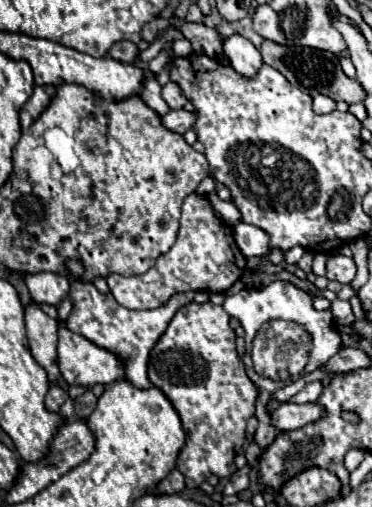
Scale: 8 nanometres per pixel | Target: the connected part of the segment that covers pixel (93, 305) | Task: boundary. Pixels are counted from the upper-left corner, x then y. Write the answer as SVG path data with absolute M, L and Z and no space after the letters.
M74 281L74 283L70 283L70 293L68 295L70 295L72 305L74 305L72 311L70 311L70 317L68 317L68 329L82 335L82 337L86 337L94 345L114 353L124 363L124 367L128 367L124 377L134 387L150 389L152 383L148 381L148 375L146 375L148 353L154 347L154 343L160 339L160 335L166 331L166 327L168 327L170 319L174 317L174 313L182 305L188 305L194 299L196 293L188 291L188 293L172 295L158 309L144 309L144 311L132 311L132 309L126 309L126 307L118 305L112 295L102 295L92 283Z

